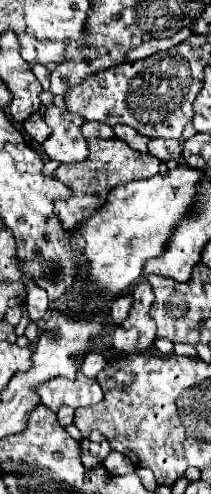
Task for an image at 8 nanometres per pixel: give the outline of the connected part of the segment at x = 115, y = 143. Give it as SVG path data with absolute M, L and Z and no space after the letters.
M89 138L87 142L89 142L89 152L91 152L87 160L77 162L77 164L61 164L53 174L65 186L69 186L73 192L69 200L55 202L55 214L61 220L65 230L77 226L77 222L85 222L85 218L89 218L89 214L93 214L93 210L97 210L97 206L101 206L101 202L105 202L105 198L109 196L109 190L113 190L113 186L119 186L121 182L151 178L159 172L157 158L153 158L151 154L141 154L137 150L131 150L119 138L111 138L111 140Z

